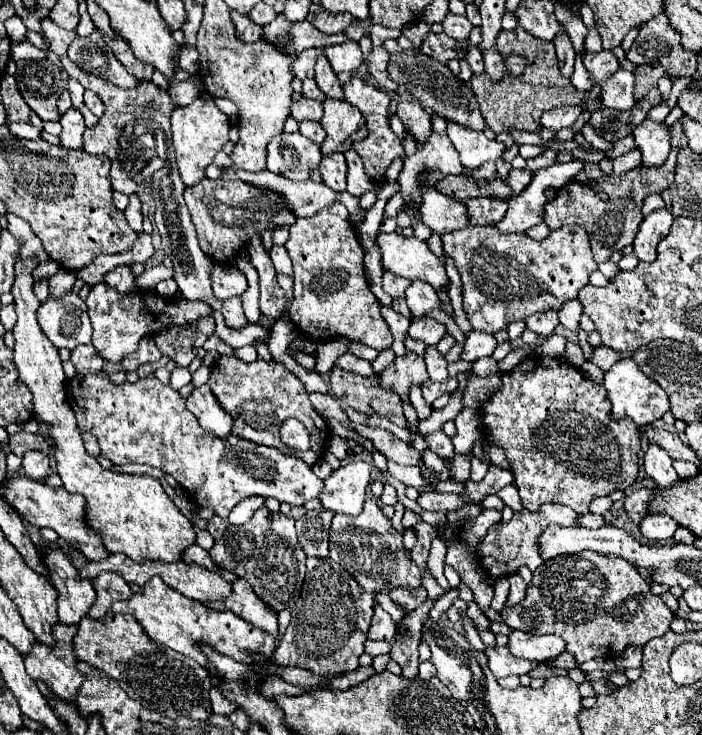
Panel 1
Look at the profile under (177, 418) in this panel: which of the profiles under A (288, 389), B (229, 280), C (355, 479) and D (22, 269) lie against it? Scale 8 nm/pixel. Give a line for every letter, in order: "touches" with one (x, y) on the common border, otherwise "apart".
A: touches (253, 441)
B: apart
C: touches (321, 488)
D: touches (72, 408)

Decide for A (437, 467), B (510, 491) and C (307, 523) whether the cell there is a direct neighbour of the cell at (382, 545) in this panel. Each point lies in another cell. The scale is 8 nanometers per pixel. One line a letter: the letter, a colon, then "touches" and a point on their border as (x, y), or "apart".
A: apart
B: apart
C: touches (328, 535)

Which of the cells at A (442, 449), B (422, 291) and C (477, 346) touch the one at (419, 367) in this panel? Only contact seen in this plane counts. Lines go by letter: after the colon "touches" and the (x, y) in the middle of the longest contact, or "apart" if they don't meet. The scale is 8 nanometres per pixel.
A: apart
B: apart
C: apart

